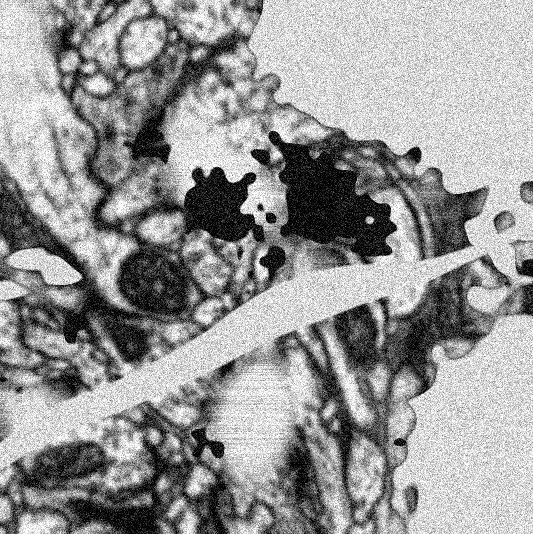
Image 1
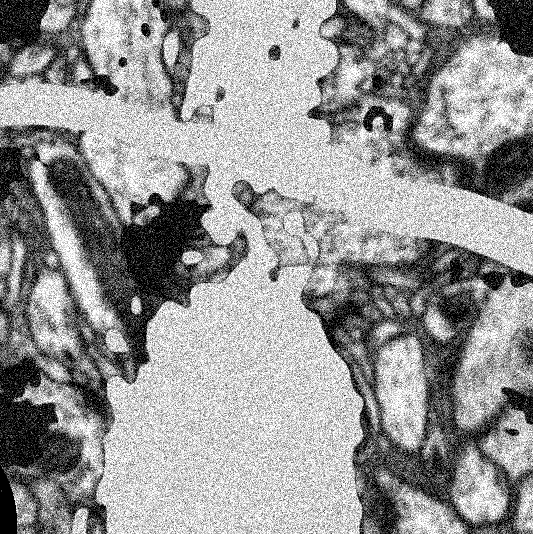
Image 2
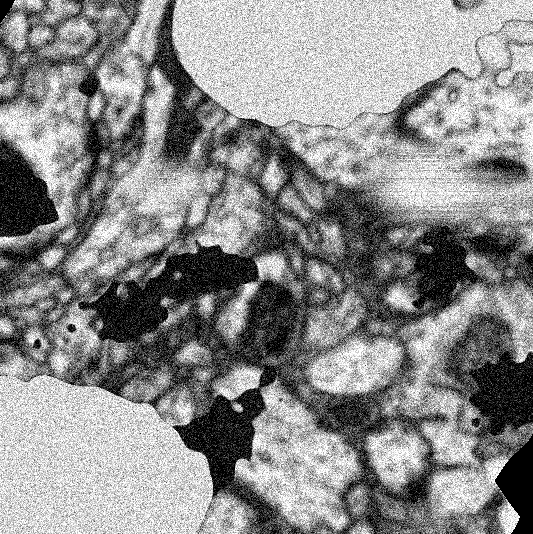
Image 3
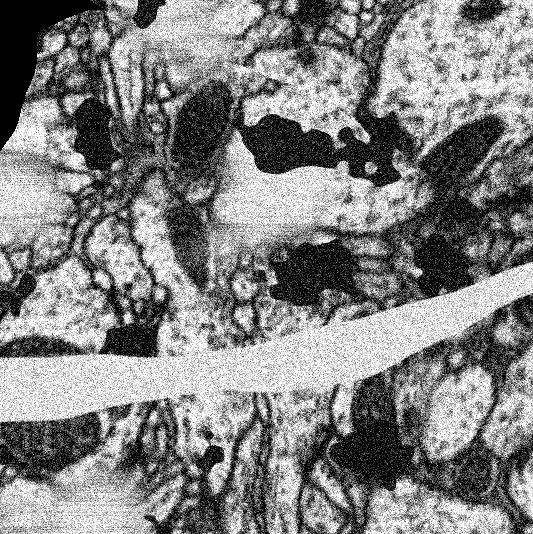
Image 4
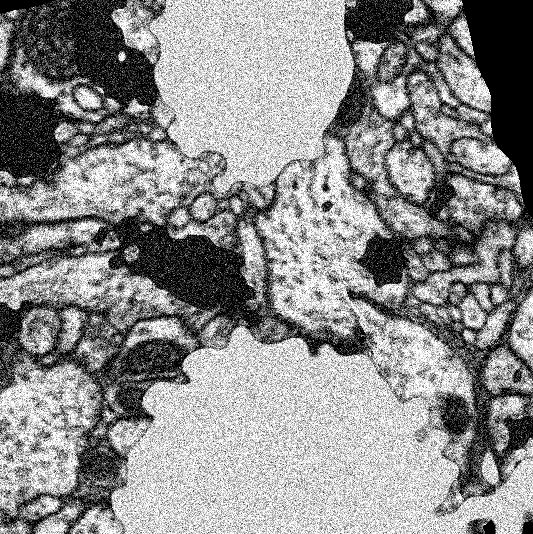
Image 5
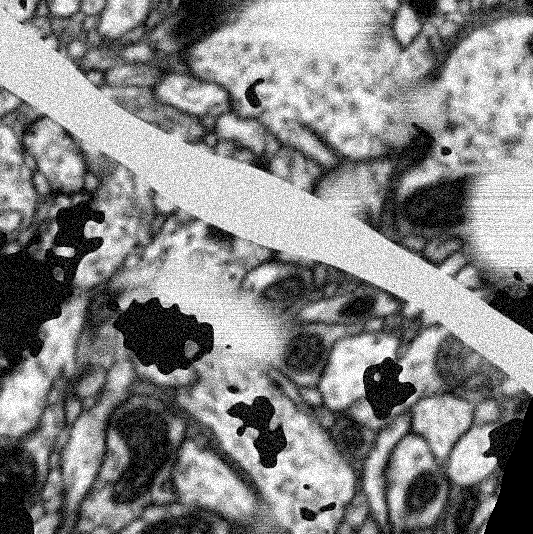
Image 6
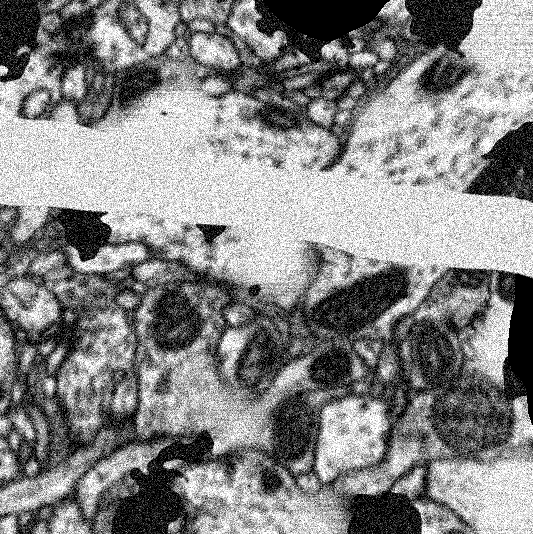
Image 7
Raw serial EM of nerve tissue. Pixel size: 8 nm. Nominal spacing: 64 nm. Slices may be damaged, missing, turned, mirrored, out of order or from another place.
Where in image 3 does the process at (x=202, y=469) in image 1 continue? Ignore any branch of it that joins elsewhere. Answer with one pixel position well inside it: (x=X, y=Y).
(x=50, y=257)

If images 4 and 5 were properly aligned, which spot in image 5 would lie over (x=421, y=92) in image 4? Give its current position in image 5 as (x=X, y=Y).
(x=390, y=359)

